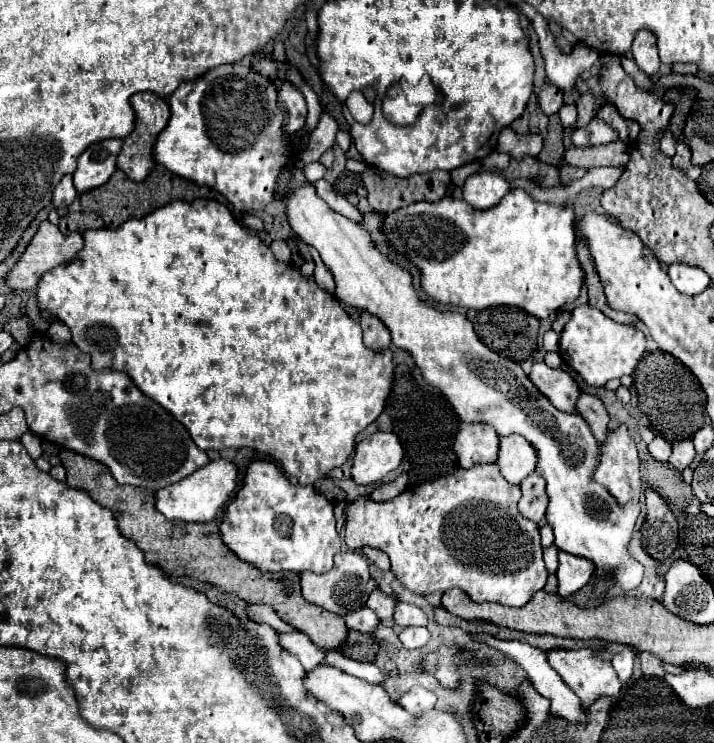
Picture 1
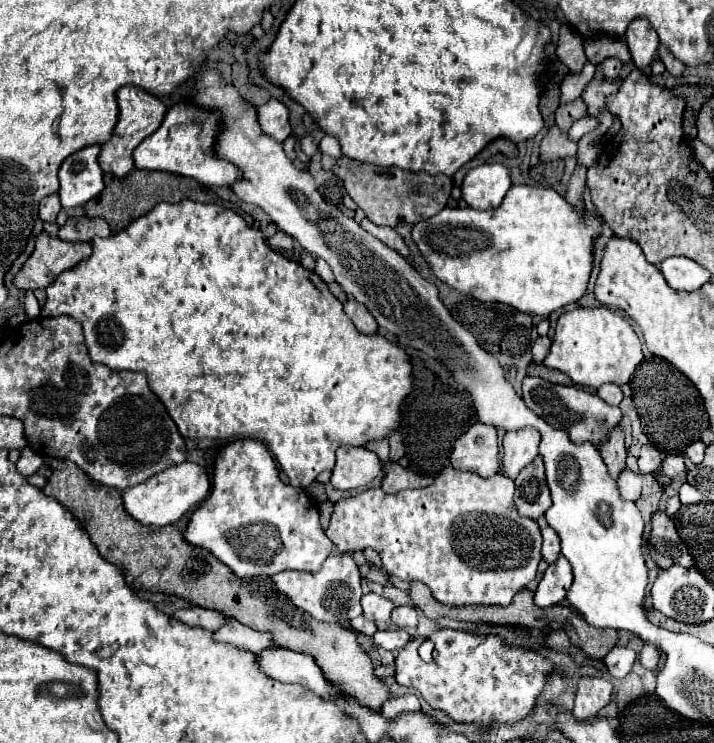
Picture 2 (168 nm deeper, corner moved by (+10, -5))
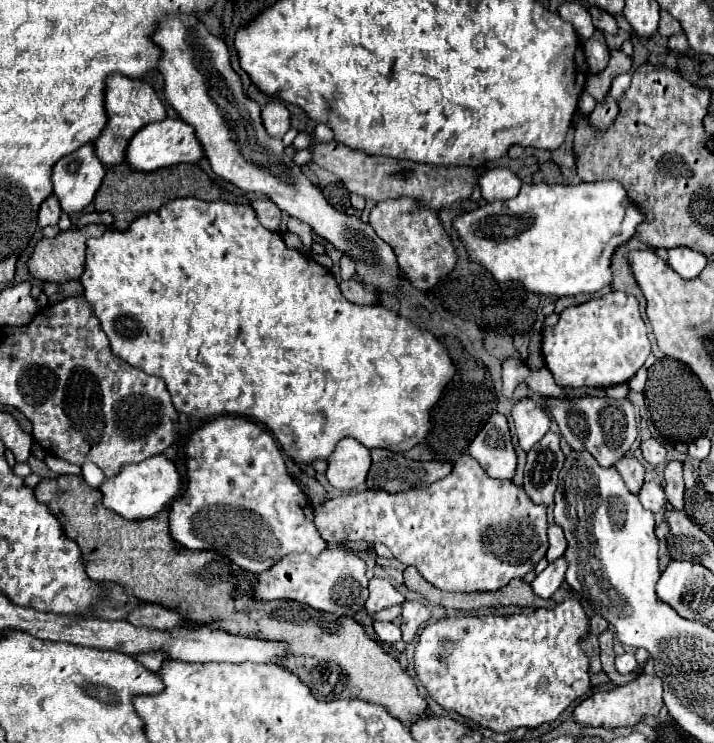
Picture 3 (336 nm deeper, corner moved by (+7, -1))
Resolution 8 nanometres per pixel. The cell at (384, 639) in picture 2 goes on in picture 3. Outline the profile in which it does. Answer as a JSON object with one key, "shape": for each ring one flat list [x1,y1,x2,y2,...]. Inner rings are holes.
{"shape":[[375,620,373,622,373,630,375,630,375,634,377,634,377,638,381,642,395,644,395,642,401,640,401,628,395,626,393,622,379,622,379,620]]}

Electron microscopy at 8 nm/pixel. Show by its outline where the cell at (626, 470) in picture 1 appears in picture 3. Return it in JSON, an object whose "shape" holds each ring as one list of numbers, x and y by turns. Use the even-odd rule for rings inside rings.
{"shape":[[645,482,641,492,639,492,639,500,643,502,643,506,651,512,659,512,665,506,665,494,663,494,663,486,657,482]]}

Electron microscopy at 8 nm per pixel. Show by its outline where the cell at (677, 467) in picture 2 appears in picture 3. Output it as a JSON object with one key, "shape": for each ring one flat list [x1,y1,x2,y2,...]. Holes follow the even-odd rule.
{"shape":[[669,462,665,468,665,498,667,502,675,508,675,510,683,510,685,502,683,502,683,494,685,494,685,486,683,486,683,468,681,462]]}

